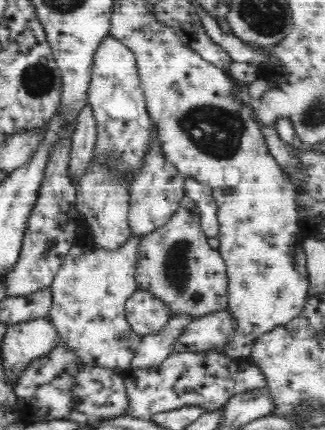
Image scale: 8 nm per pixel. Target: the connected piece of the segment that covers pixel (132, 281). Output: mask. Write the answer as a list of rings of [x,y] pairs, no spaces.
[[[129,236],[127,244],[116,251],[101,250],[94,247],[91,241],[74,244],[68,250],[61,268],[56,272],[51,284],[53,296],[52,308],[48,320],[57,328],[63,345],[79,358],[84,365],[100,366],[121,374],[131,368],[131,362],[138,350],[141,336],[136,334],[128,324],[125,317],[125,304],[129,296],[139,286],[136,282],[135,272],[140,258],[139,244],[142,238]]]

